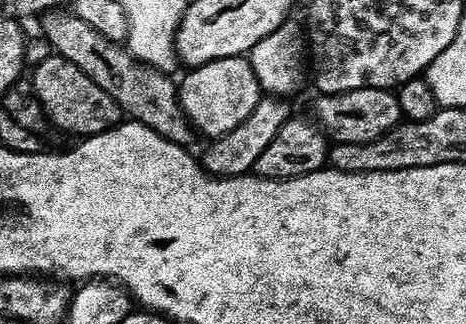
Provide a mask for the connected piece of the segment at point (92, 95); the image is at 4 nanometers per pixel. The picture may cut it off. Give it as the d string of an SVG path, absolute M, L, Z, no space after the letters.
M51 53L44 56L38 65L32 68L34 95L38 98L45 112L46 120L63 131L73 133L76 137L99 134L117 124L123 117L122 109L107 91L102 90L79 67L73 65L63 56Z

